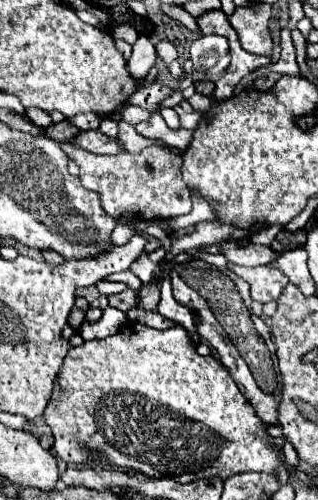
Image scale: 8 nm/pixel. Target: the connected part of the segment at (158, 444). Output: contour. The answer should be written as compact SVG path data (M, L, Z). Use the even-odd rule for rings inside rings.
M138 321L134 323L126 323L116 335L106 337L106 339L96 339L96 341L84 341L78 347L70 347L68 355L64 357L62 369L58 373L58 379L54 383L54 391L52 391L52 399L44 411L44 421L46 425L52 429L52 435L56 439L54 443L54 451L60 459L68 461L68 463L84 463L88 461L96 451L106 455L108 461L112 461L118 467L126 467L126 469L134 469L138 473L144 473L148 477L158 477L158 479L174 479L178 483L190 483L196 479L210 479L210 477L220 477L220 479L228 479L230 475L236 473L244 473L244 471L266 471L272 473L280 463L284 463L284 455L280 449L274 449L268 443L268 433L266 433L266 425L260 421L260 417L254 413L254 407L246 401L246 397L242 397L240 389L236 387L234 379L230 377L228 369L214 359L212 355L200 355L192 345L190 339L186 335L186 331L182 327L170 327L170 329L152 329L148 325L142 325Z

